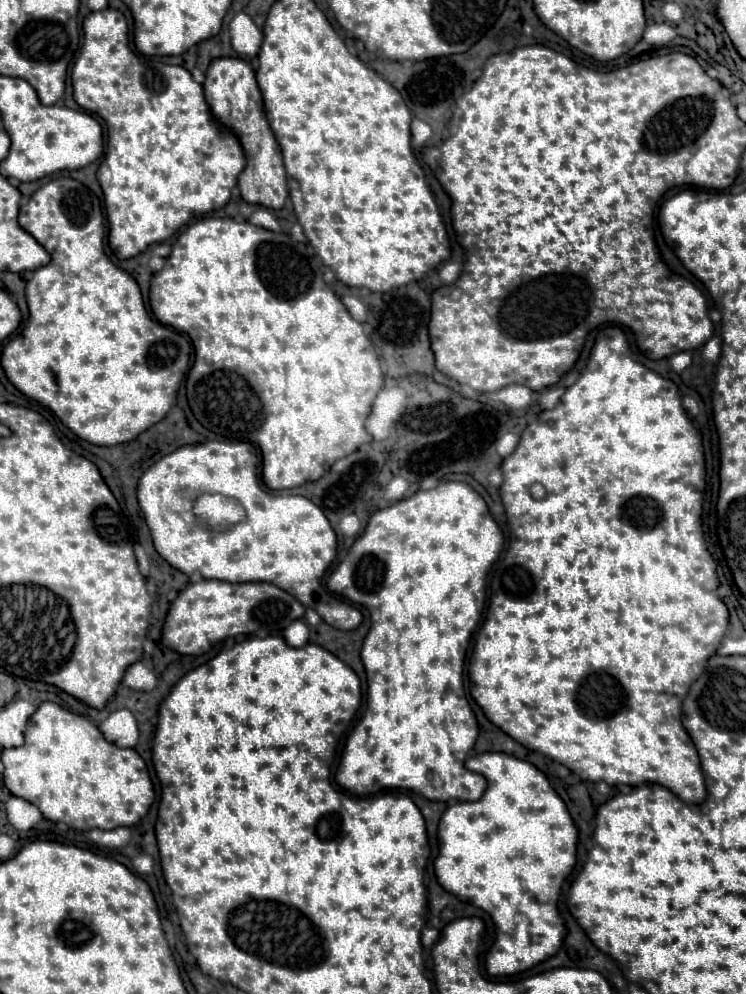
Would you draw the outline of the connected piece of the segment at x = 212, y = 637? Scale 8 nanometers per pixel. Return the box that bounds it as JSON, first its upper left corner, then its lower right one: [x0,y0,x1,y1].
[162,579,306,655]

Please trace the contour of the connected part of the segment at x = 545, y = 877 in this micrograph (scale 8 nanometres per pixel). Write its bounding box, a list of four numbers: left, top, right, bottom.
[434,753,578,975]

